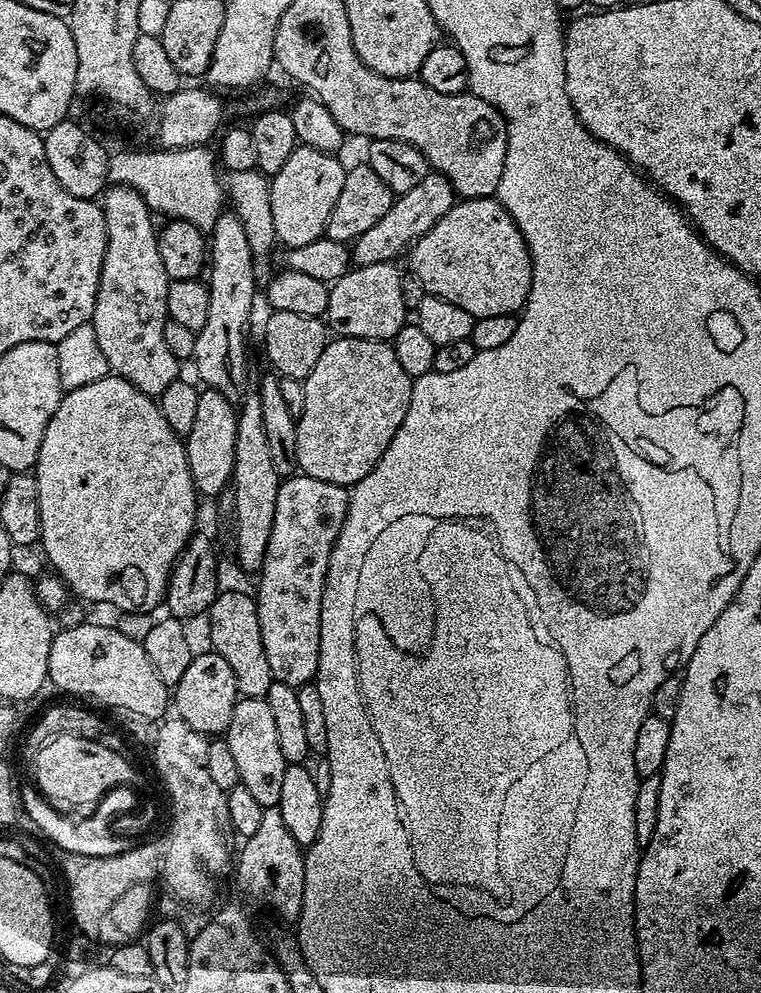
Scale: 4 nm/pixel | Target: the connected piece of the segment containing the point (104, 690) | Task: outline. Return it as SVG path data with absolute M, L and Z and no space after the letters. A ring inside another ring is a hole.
M79 622L73 626L73 628L64 628L55 633L52 637L52 645L50 646L50 662L48 663L48 678L51 687L61 688L64 692L69 692L69 697L72 698L84 698L80 696L89 696L92 700L97 700L100 704L109 704L112 708L121 708L124 712L133 712L136 716L141 716L144 720L156 720L160 722L165 719L166 713L170 708L170 688L169 685L162 682L162 678L158 678L158 673L154 670L153 664L150 662L150 658L146 658L146 650L144 649L143 643L135 641L133 639L126 638L125 635L120 634L119 630L114 628L107 628L106 626L92 626L85 622Z

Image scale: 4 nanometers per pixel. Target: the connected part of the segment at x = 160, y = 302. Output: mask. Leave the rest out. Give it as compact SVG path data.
M125 184L109 187L102 196L102 207L106 218L106 254L102 258L102 274L98 282L98 298L94 302L91 318L92 329L98 338L98 346L104 344L138 344L138 332L148 334L154 330L156 338L162 334L164 323L169 320L166 294L170 283L166 266L162 266L162 254L158 254L157 225L152 225L154 213L146 206L142 197Z

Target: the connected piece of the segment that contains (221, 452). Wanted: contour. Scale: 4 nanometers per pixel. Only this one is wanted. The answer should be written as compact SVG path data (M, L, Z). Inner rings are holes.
M204 388L201 391L194 426L190 426L190 434L186 437L190 474L201 497L216 498L229 487L234 470L234 438L238 434L236 414L233 401L227 400L213 388Z

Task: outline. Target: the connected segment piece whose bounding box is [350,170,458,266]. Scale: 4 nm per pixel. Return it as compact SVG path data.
M435 170L429 171L428 176L418 182L418 186L399 193L393 199L390 210L386 210L386 215L354 241L350 248L351 259L359 266L370 266L395 261L395 256L403 257L416 240L422 238L422 234L426 234L426 230L430 230L430 226L434 226L438 218L442 218L442 214L452 209L457 200L447 178Z

